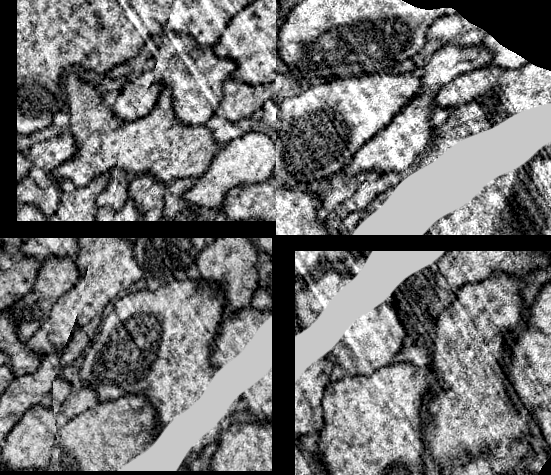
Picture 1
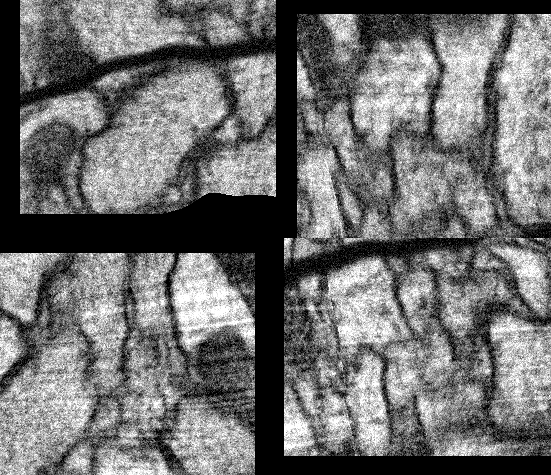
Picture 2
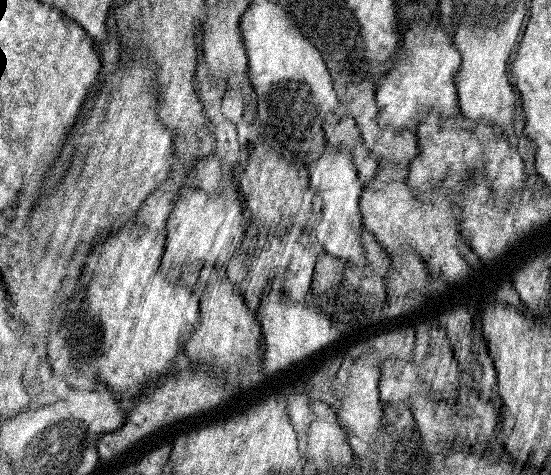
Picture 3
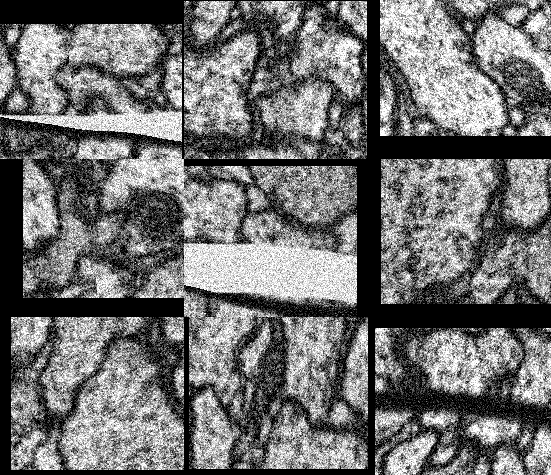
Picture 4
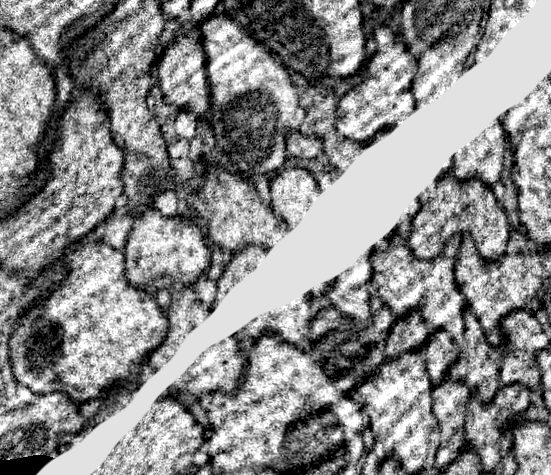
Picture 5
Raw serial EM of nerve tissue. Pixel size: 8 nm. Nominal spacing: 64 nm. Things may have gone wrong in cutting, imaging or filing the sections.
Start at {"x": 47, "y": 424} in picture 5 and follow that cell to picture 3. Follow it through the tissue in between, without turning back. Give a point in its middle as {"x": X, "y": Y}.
{"x": 51, "y": 447}

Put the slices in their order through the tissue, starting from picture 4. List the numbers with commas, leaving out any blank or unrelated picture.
4, 2, 3, 5, 1

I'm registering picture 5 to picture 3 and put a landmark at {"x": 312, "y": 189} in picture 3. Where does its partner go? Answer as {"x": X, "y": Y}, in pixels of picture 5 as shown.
{"x": 273, "y": 200}

